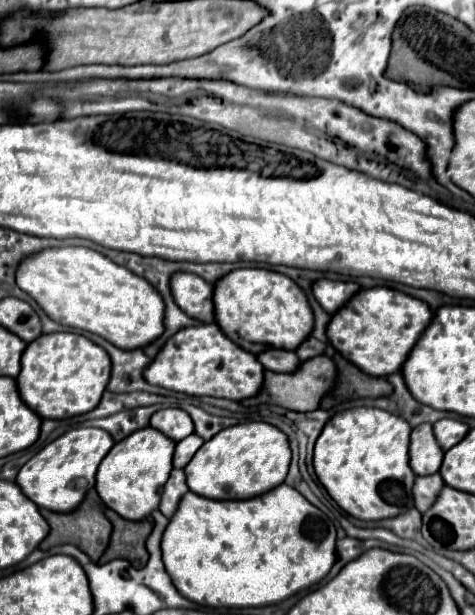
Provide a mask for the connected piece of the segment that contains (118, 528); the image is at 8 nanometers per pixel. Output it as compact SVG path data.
M105 510L105 516L113 524L113 534L99 564L105 564L113 558L123 558L131 566L143 568L147 564L145 540L153 530L153 520L145 518L139 522L129 522L129 520L123 520L119 514L115 514L113 510Z

